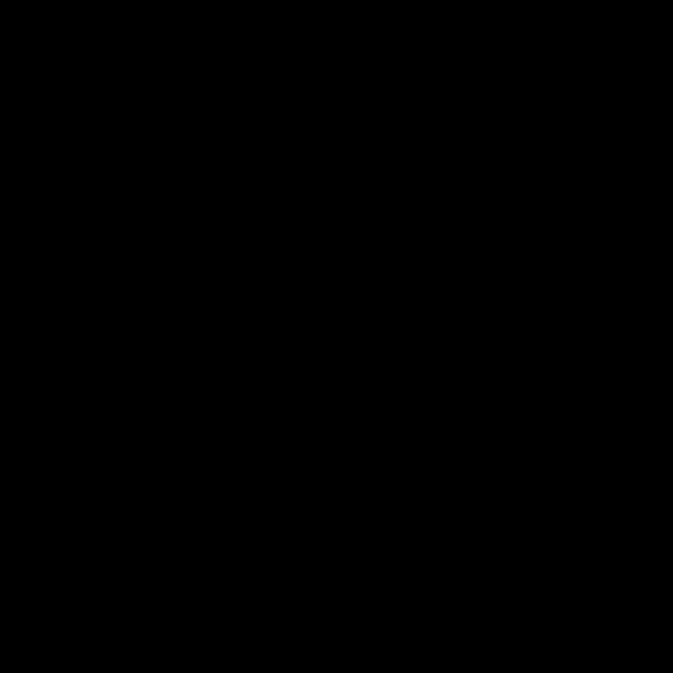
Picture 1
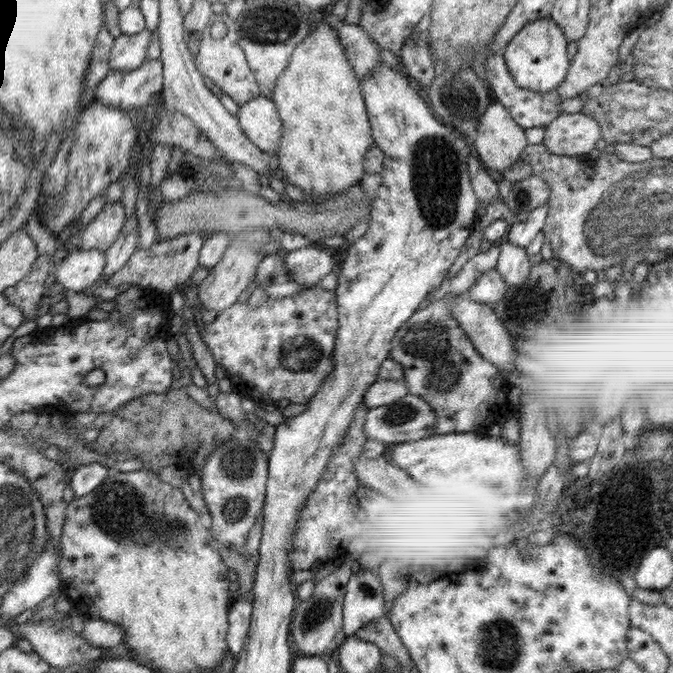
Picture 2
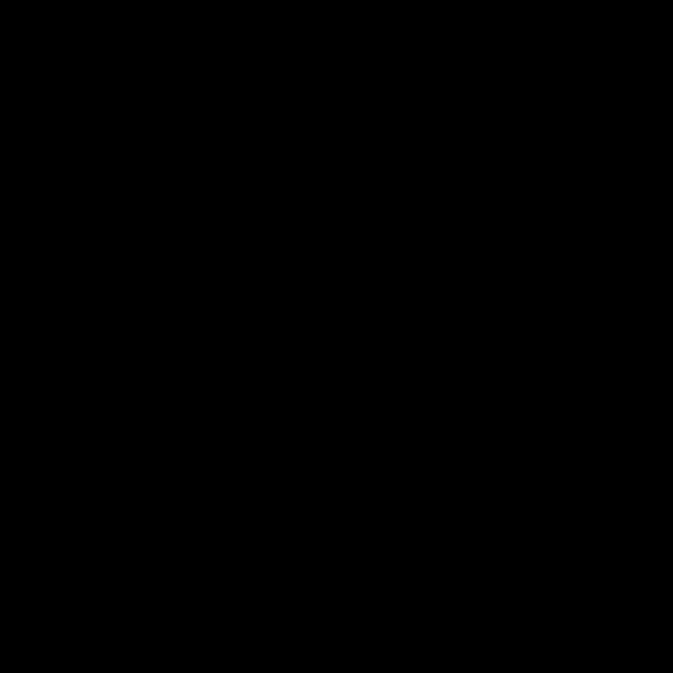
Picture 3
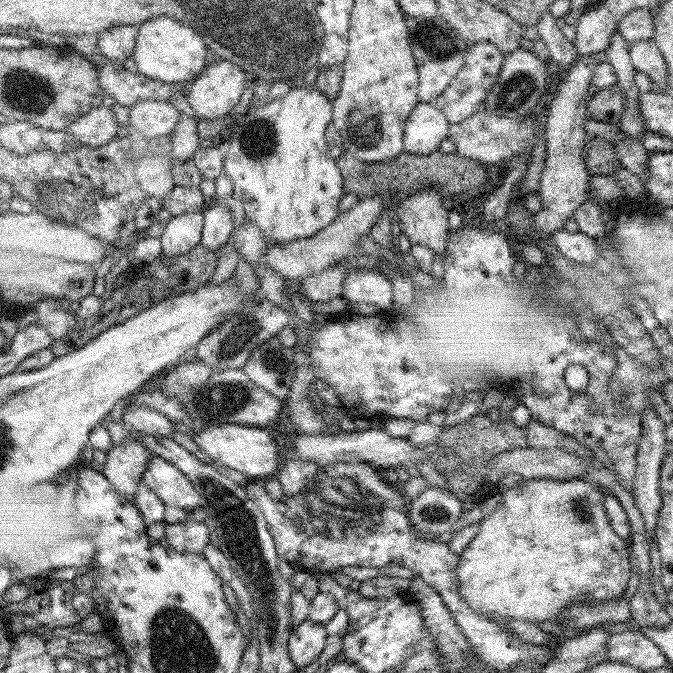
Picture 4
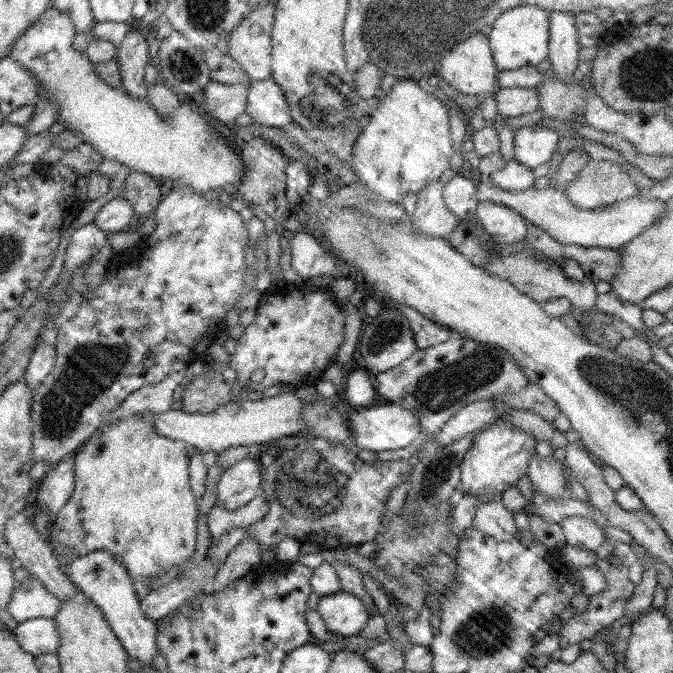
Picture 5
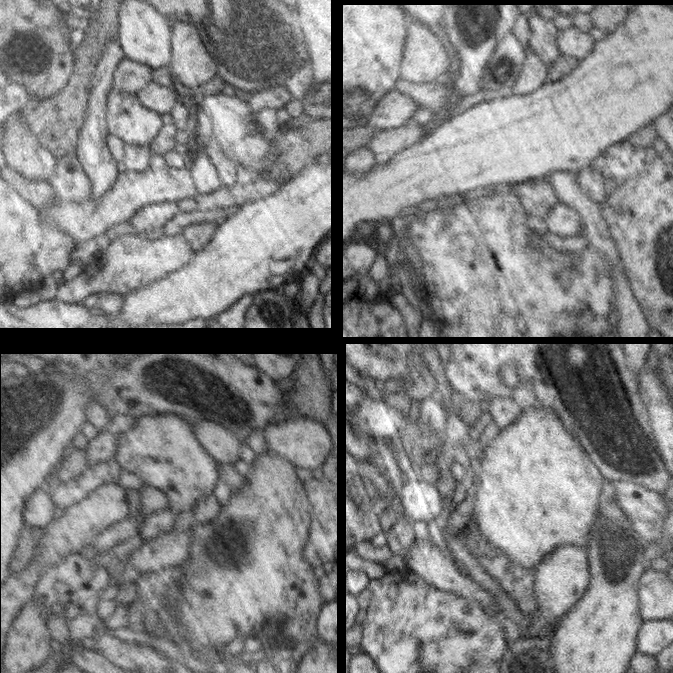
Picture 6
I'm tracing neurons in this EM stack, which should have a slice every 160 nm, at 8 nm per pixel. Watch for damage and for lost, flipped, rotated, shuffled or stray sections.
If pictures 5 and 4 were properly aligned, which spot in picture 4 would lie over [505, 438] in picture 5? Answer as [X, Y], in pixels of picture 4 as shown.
[148, 453]

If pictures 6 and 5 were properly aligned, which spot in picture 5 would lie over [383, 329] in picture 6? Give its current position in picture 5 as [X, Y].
[282, 333]

